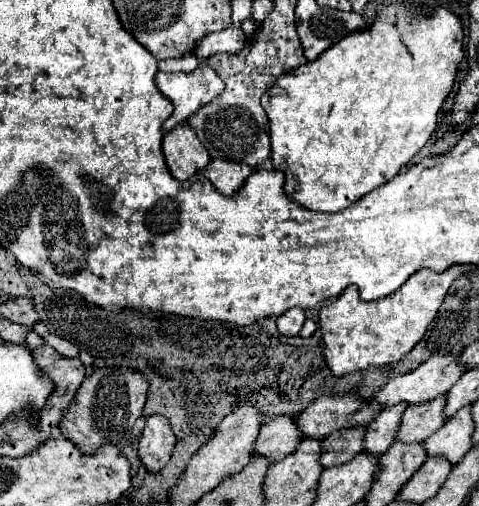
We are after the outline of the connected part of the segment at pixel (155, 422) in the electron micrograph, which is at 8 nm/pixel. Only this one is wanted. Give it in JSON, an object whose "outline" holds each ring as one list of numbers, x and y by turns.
{"outline":[[153,414,147,418,143,434,139,438,139,458,147,470,159,472,171,458,175,448,175,434,165,416]]}

